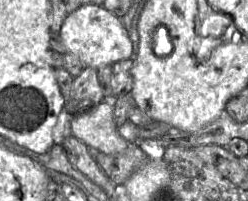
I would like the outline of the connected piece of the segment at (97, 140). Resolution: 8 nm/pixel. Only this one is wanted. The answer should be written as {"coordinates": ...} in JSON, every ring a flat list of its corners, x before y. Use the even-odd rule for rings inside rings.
{"coordinates":[[104,99,96,106,72,115,70,127,72,135,91,151,117,154,123,152,129,144,118,132,111,99]]}

